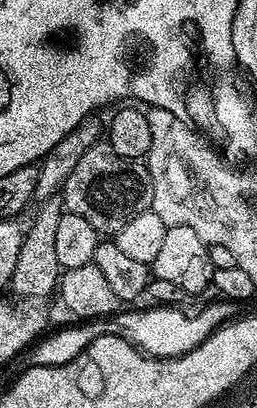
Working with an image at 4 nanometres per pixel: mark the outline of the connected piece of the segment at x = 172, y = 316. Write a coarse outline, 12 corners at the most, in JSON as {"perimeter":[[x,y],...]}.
{"perimeter":[[235,304],[195,315],[174,305],[126,309],[120,334],[147,356],[177,359],[196,349]]}

